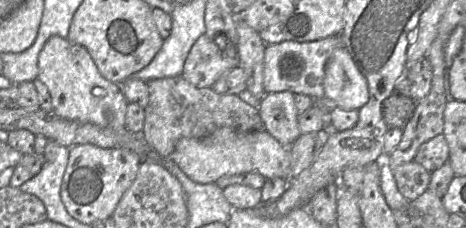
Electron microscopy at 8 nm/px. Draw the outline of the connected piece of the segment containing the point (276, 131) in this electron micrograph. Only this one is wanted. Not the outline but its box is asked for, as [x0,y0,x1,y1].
[258,91,301,147]

